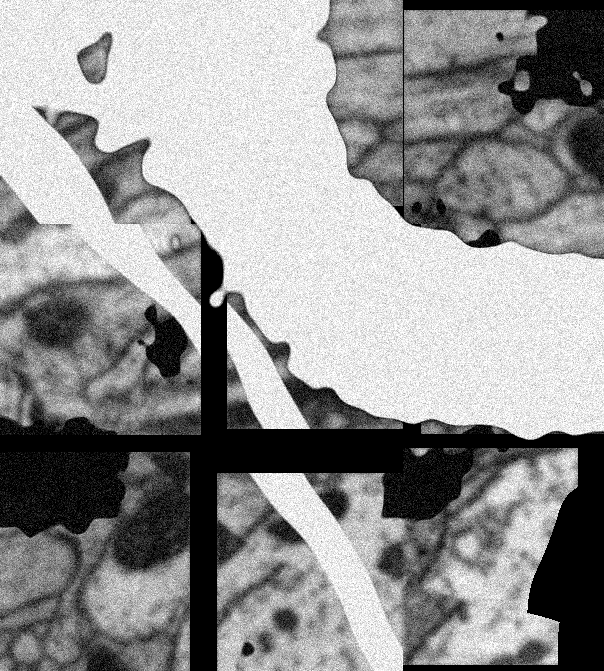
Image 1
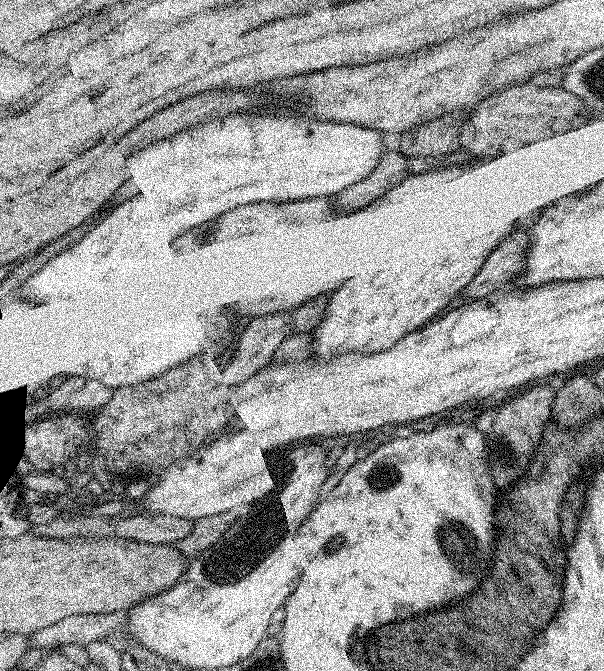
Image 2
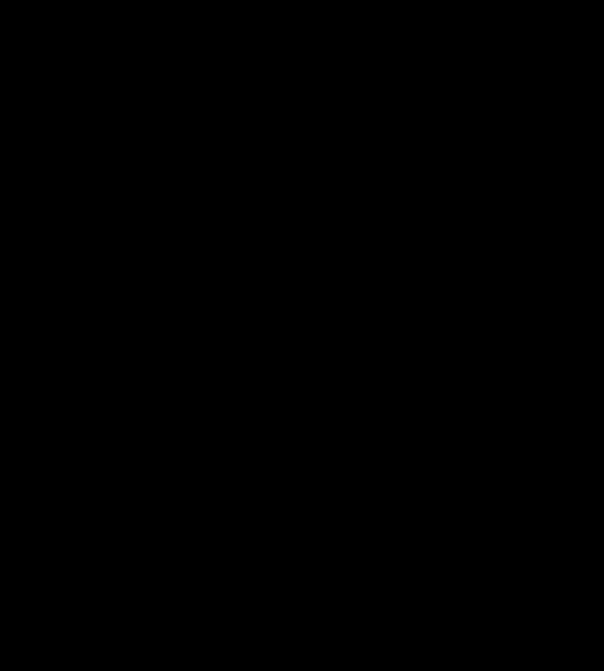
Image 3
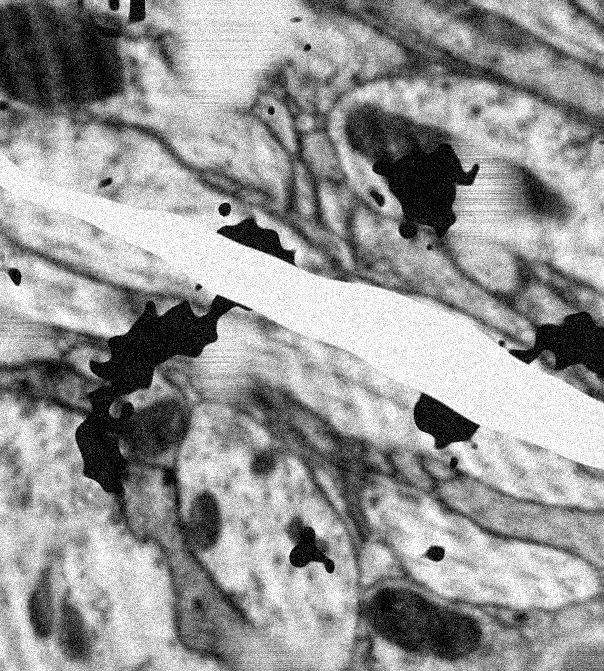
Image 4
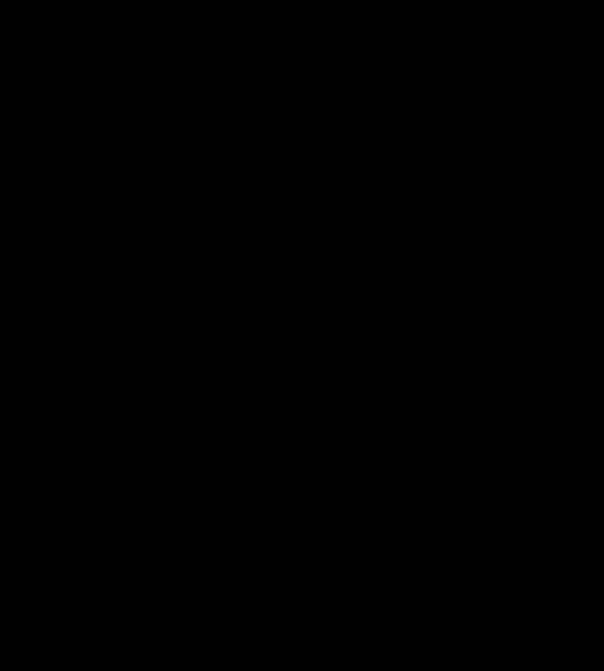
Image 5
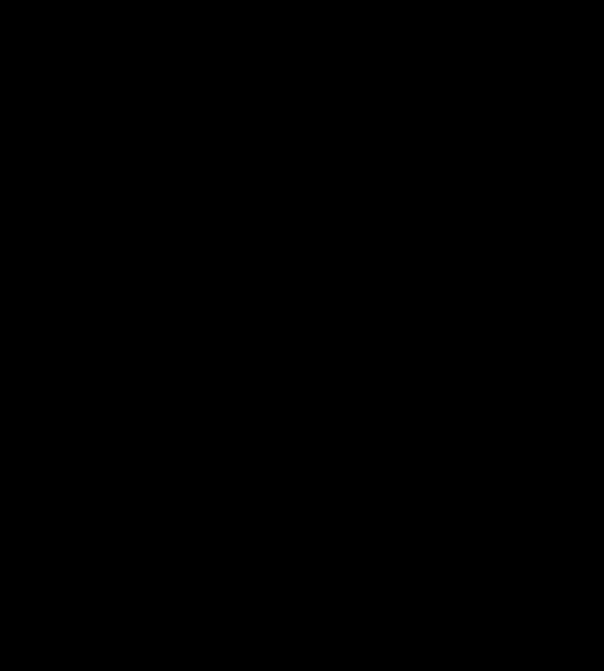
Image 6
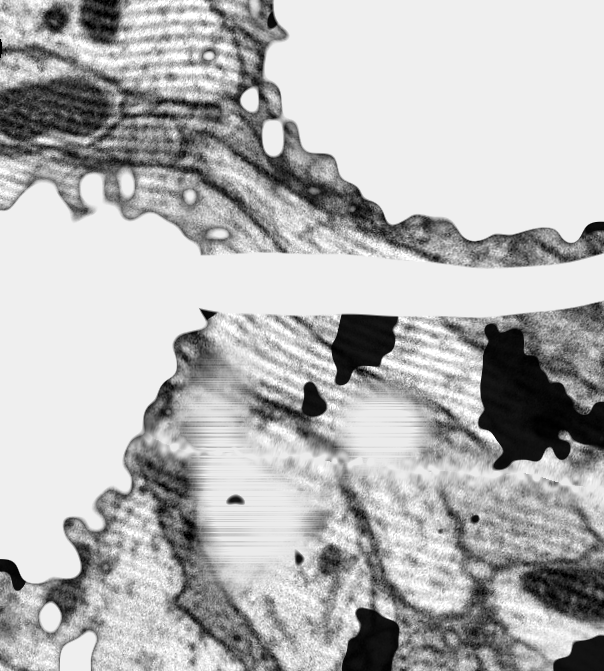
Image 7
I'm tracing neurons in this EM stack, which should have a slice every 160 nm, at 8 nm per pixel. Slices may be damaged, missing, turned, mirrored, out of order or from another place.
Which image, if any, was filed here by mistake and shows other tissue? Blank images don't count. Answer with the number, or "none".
none

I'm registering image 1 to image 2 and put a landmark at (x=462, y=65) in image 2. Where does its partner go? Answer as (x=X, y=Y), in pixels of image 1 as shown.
(x=416, y=100)

